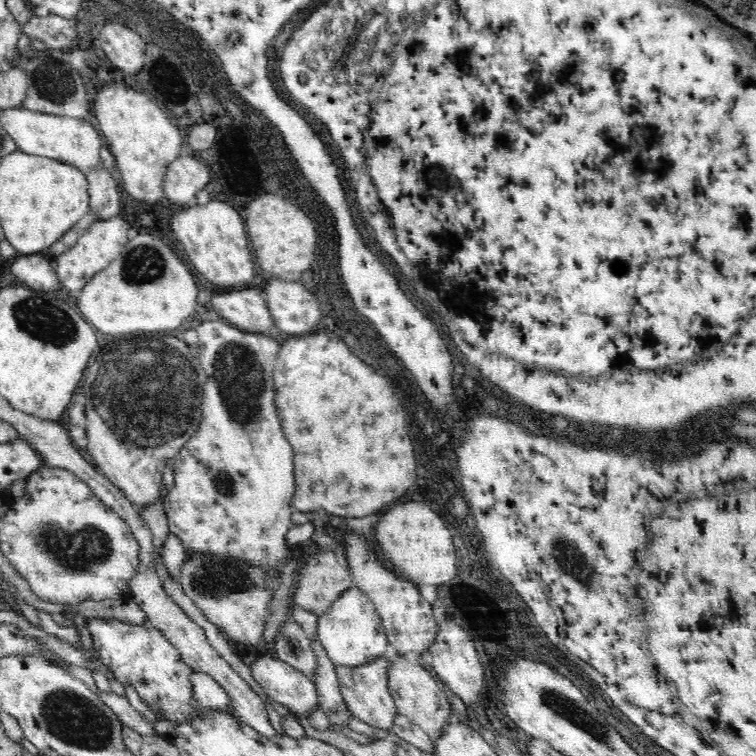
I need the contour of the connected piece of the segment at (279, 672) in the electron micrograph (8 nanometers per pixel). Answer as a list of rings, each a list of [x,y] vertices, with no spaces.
[[[271,656],[250,657],[250,668],[267,696],[300,716],[320,710],[320,693],[313,676]]]

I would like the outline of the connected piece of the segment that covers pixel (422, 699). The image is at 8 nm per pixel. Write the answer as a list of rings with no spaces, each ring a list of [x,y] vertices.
[[[397,656],[392,661],[389,672],[389,687],[395,700],[398,714],[409,718],[418,724],[433,741],[445,735],[446,728],[450,725],[448,720],[452,716],[452,706],[448,701],[448,692],[440,681],[430,675],[429,667],[423,662],[412,664],[410,661]]]

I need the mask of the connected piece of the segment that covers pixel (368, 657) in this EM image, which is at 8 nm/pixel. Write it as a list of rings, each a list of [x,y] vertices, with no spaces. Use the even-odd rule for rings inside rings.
[[[356,586],[344,591],[317,620],[317,635],[326,657],[335,667],[360,666],[391,652],[384,625],[374,601]]]

